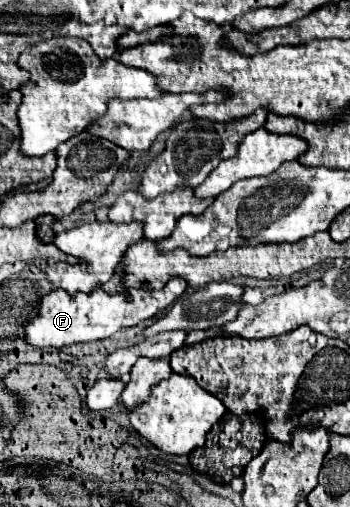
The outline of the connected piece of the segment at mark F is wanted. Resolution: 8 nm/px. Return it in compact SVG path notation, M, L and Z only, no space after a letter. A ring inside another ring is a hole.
M170 279L170 283L166 283L166 287L160 291L128 289L128 291L118 291L116 295L110 295L104 289L98 289L90 295L76 295L74 299L70 299L66 291L52 291L42 297L36 315L28 321L24 329L24 341L38 349L44 349L44 347L60 349L74 343L106 339L122 327L132 327L144 319L160 315L186 291L186 287L188 285L184 279Z

